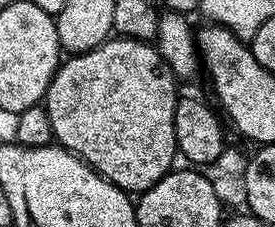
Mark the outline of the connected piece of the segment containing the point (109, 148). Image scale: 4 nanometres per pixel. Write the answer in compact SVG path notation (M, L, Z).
M112 36L96 49L68 56L55 72L45 98L52 138L76 157L82 157L96 173L112 181L117 188L131 195L142 195L154 187L177 161L173 127L177 100L175 84L175 74L163 62L163 56L154 44Z

